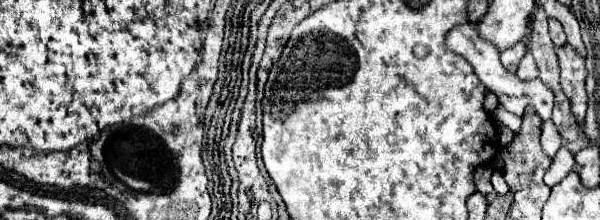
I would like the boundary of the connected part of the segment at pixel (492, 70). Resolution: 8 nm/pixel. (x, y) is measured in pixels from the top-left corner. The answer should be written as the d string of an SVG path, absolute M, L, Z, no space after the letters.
M462 25L462 27L454 27L448 33L448 47L466 57L470 61L470 65L474 67L474 73L478 75L478 79L486 85L488 91L496 93L498 101L514 115L522 117L526 107L534 107L538 111L538 115L546 121L552 115L552 107L554 107L554 95L552 91L548 91L548 87L544 87L544 83L540 79L532 79L532 81L522 81L516 77L516 73L508 73L502 63L500 63L500 51L496 51L496 47L492 47L492 43L488 43L486 39L480 39L478 31L474 25Z

